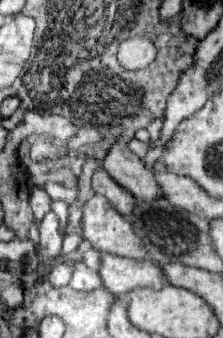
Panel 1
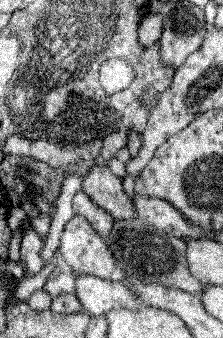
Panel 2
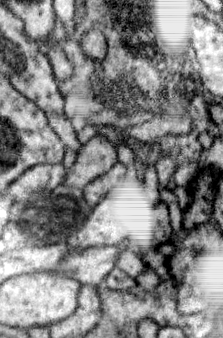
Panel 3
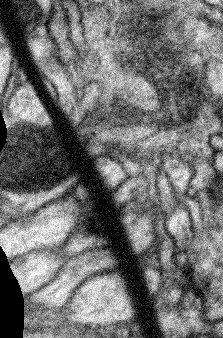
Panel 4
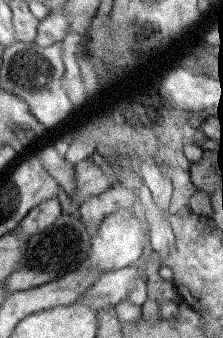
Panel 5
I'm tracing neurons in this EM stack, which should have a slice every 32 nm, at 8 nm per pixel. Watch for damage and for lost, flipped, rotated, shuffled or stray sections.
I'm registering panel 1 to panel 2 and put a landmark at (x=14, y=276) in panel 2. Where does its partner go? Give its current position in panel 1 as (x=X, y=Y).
(x=33, y=254)

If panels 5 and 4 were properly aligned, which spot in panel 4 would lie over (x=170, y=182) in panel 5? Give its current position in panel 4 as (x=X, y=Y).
(x=190, y=167)

